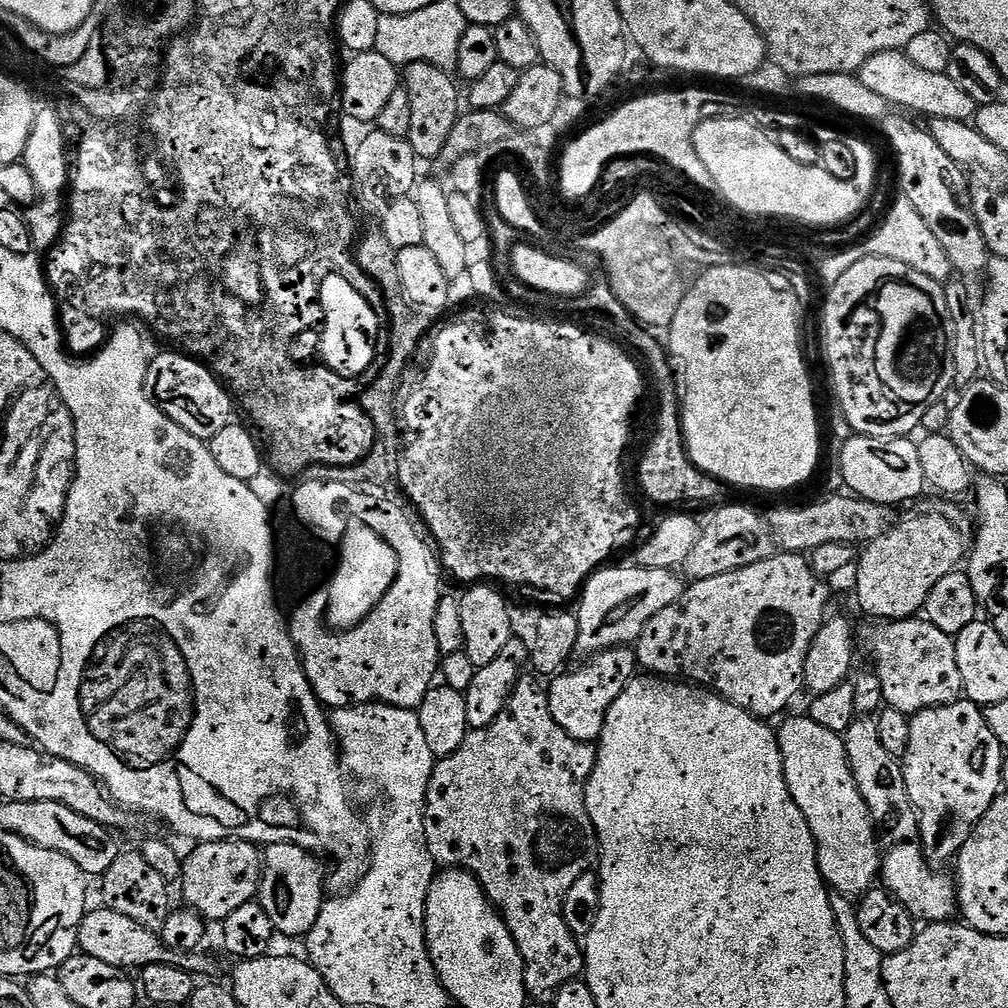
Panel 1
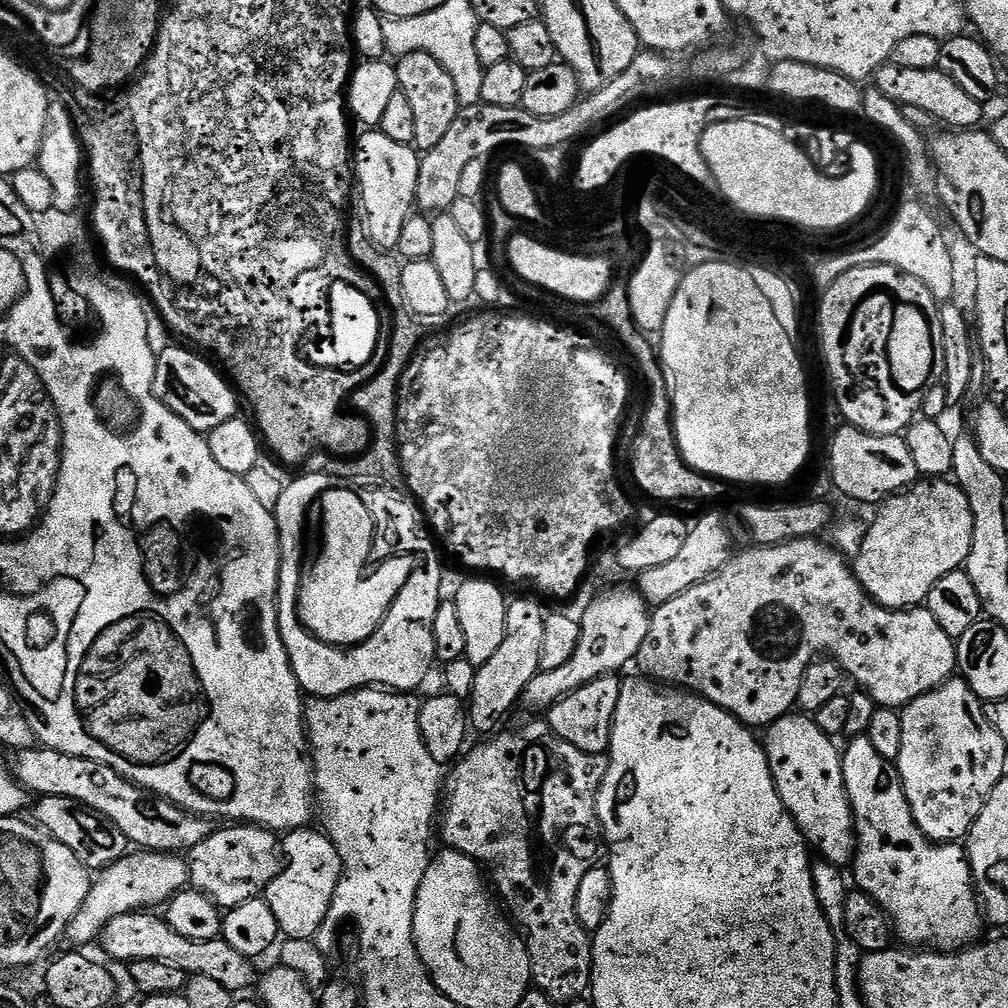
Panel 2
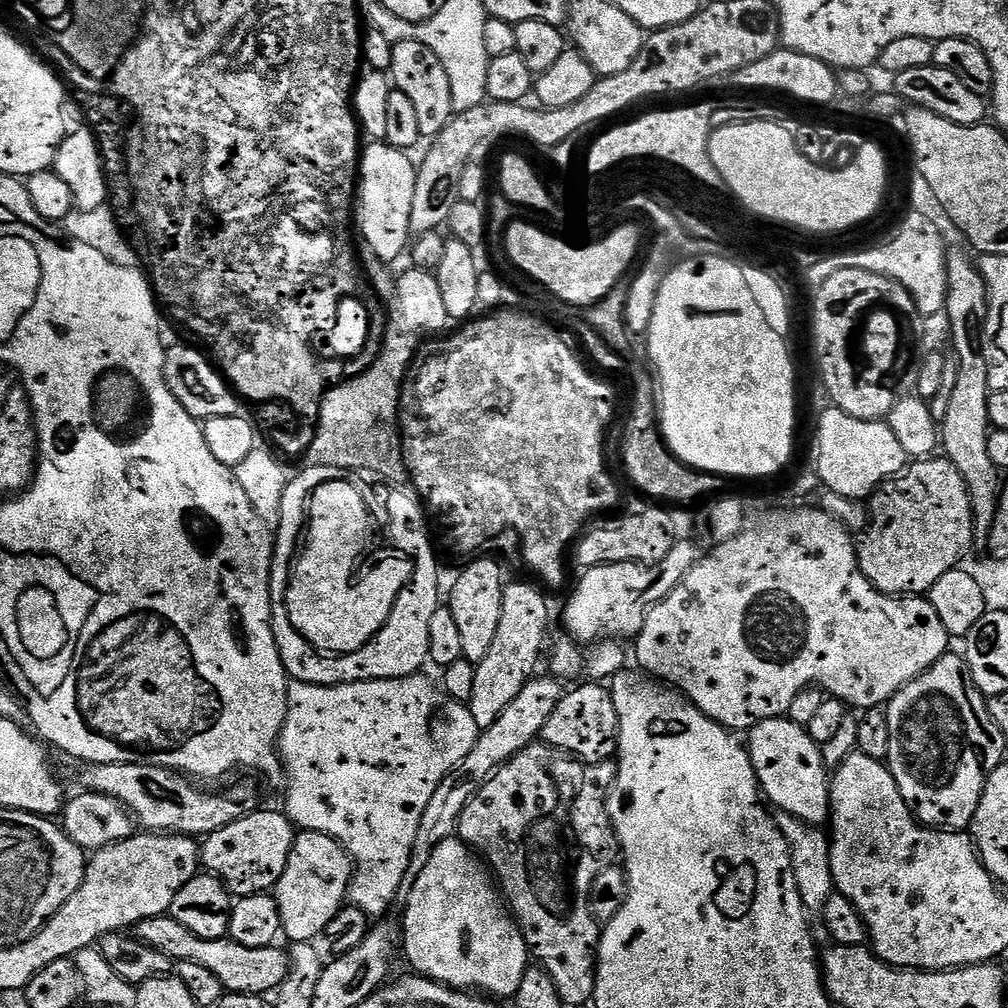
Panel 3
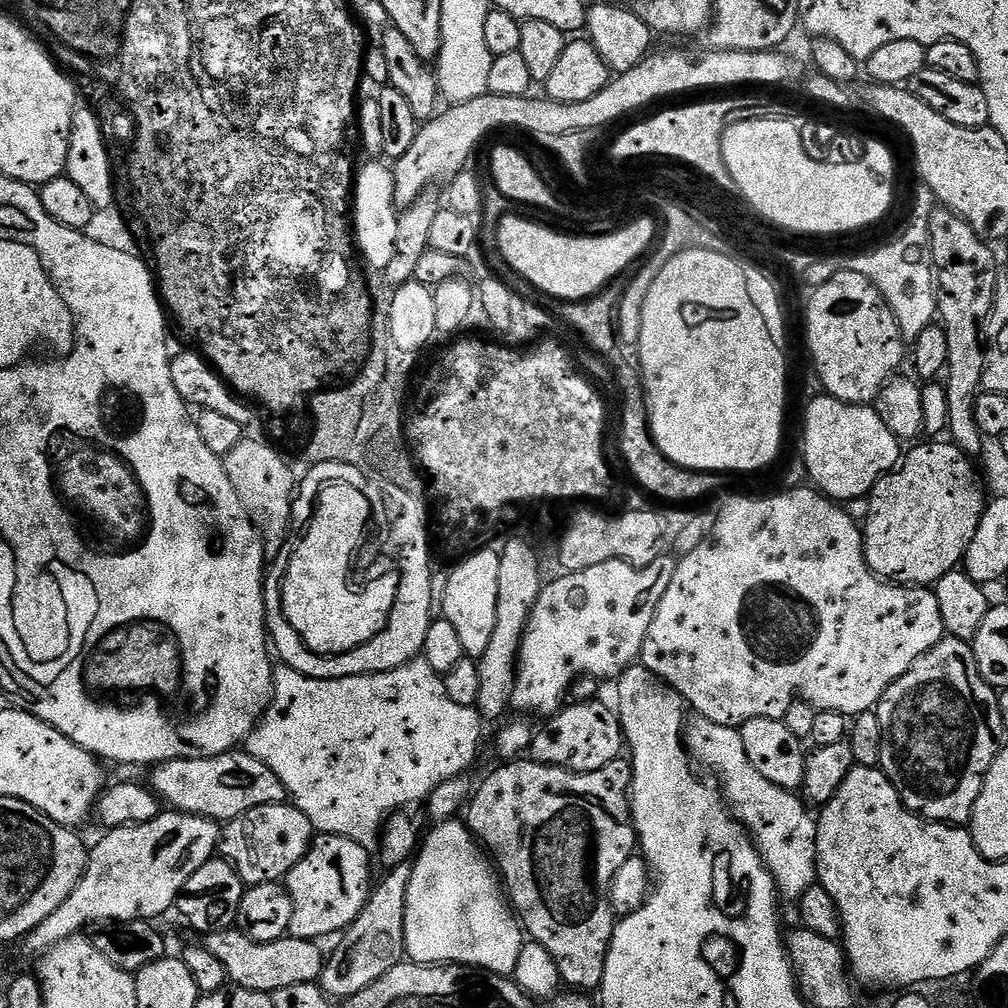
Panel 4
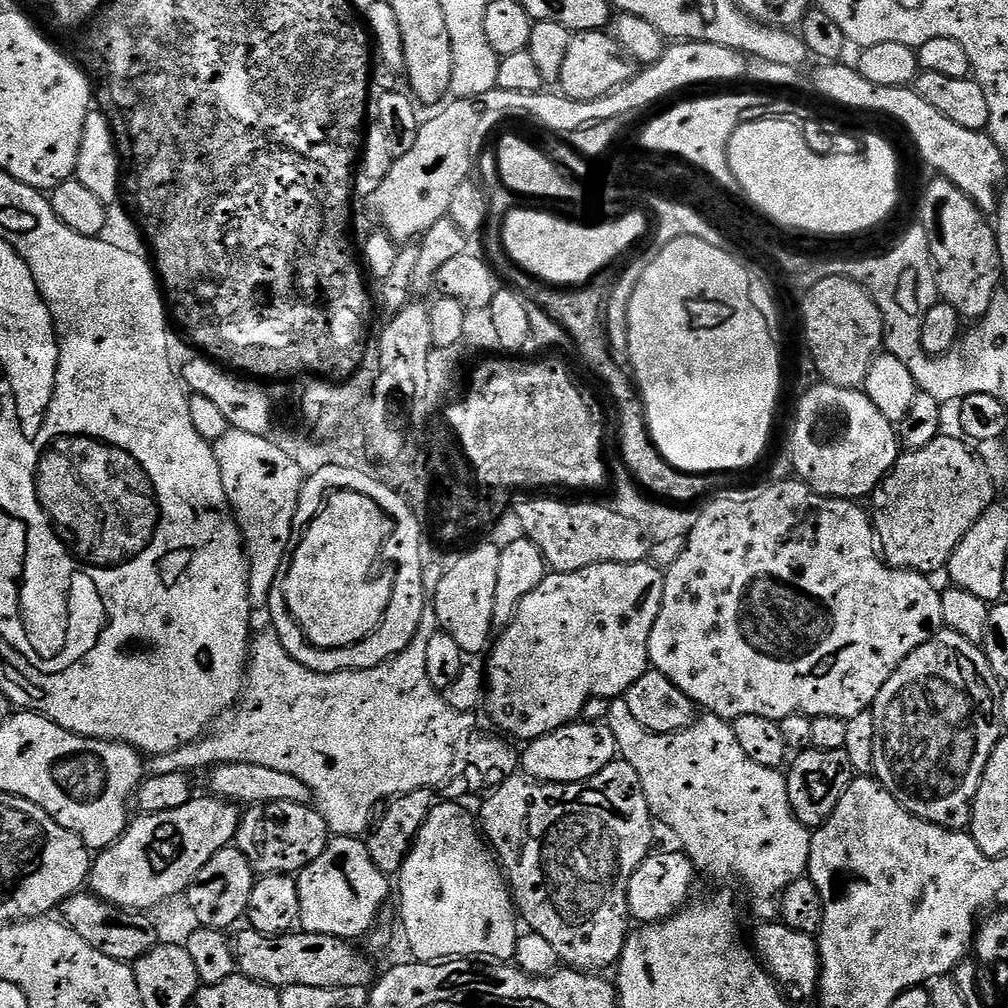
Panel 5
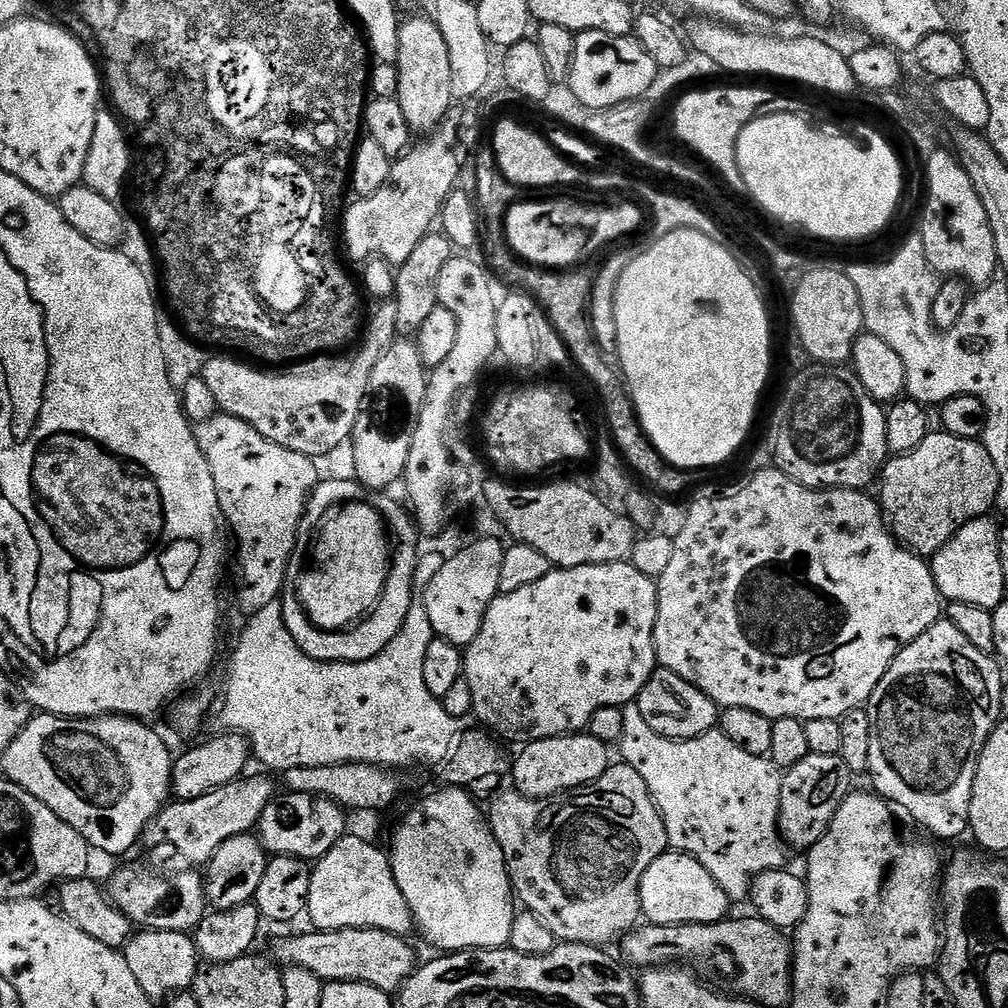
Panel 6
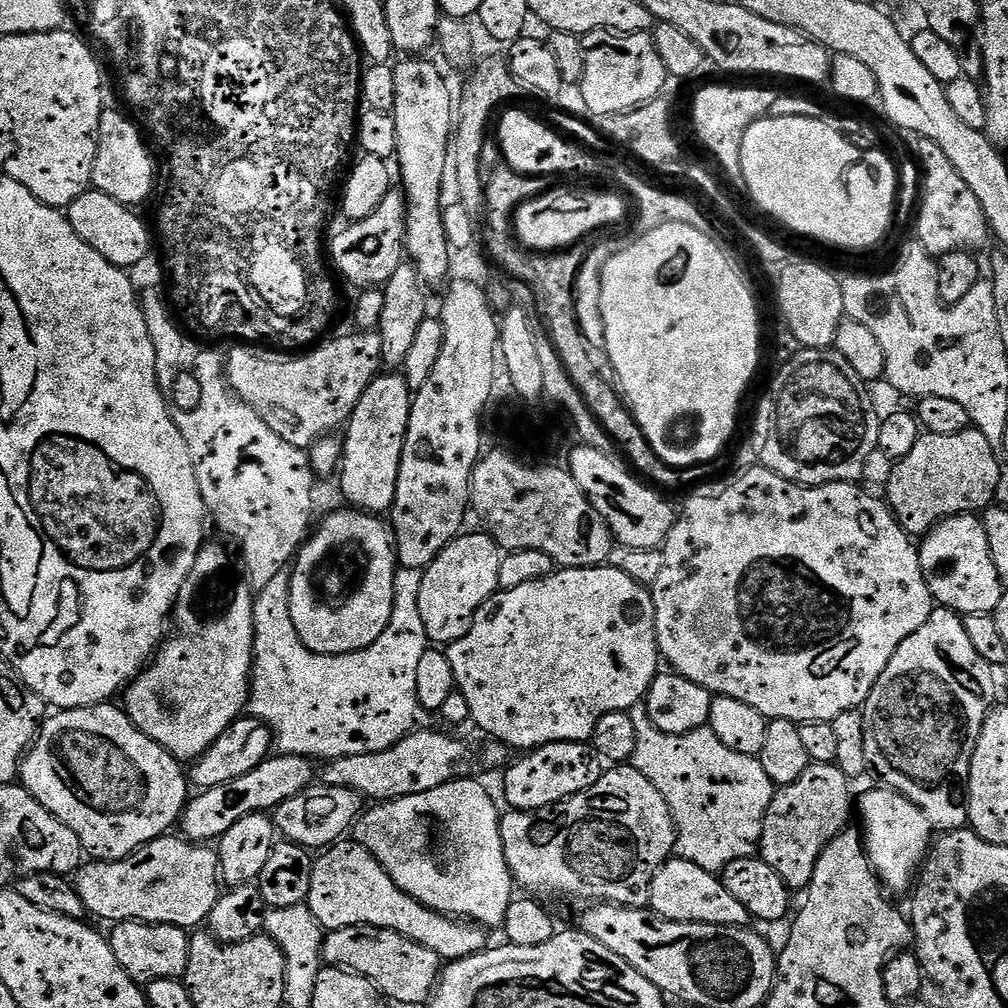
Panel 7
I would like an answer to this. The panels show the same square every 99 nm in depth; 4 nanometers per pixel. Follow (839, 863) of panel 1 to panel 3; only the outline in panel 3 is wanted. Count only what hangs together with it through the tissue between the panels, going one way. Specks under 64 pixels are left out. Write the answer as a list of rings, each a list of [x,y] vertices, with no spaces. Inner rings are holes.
[[[787,718],[775,720],[763,720],[758,722],[747,733],[746,747],[748,756],[756,771],[756,777],[760,783],[760,791],[766,797],[769,805],[778,807],[783,813],[792,815],[796,820],[809,826],[824,826],[829,823],[832,810],[832,785],[830,783],[830,768],[824,762],[824,753],[821,745],[810,738],[807,727],[803,724],[795,724]]]

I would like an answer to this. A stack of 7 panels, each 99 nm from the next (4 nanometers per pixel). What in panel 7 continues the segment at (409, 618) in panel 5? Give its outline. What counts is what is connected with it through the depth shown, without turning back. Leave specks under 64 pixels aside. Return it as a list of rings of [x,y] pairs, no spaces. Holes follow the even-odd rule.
[[[347,510],[348,512],[332,512],[304,541],[304,547],[300,549],[294,563],[290,568],[290,618],[294,622],[294,630],[302,638],[302,642],[311,652],[326,654],[327,656],[341,656],[351,652],[360,652],[368,648],[386,630],[390,622],[390,614],[394,610],[394,574],[398,567],[396,559],[396,545],[394,533],[387,523],[384,524],[379,515],[369,514],[359,510]],[[348,540],[356,540],[364,552],[368,552],[368,580],[364,580],[364,588],[360,588],[360,596],[348,604],[348,608],[324,608],[320,600],[316,600],[316,592],[312,592],[312,568],[324,560],[324,552],[332,548],[332,544],[348,544]]]

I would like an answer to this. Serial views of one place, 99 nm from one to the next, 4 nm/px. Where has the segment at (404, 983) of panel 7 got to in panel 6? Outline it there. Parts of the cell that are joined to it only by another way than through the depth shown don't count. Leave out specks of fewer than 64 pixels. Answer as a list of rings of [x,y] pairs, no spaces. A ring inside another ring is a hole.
[[[347,928],[333,932],[307,930],[301,936],[288,936],[273,946],[275,963],[304,968],[321,982],[362,982],[389,994],[399,993],[417,967],[418,959],[405,937],[373,928]]]

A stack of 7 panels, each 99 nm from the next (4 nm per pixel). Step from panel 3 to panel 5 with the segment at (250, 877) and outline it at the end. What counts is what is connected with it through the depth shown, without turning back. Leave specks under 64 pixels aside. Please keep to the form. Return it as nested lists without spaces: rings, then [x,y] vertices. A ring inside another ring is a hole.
[[[294,802],[253,804],[240,817],[235,847],[247,858],[252,871],[260,876],[298,874],[322,850],[326,850],[330,833],[322,814],[315,807]]]

